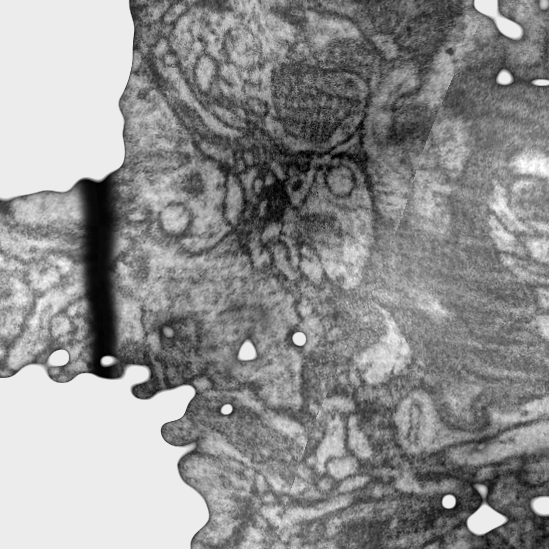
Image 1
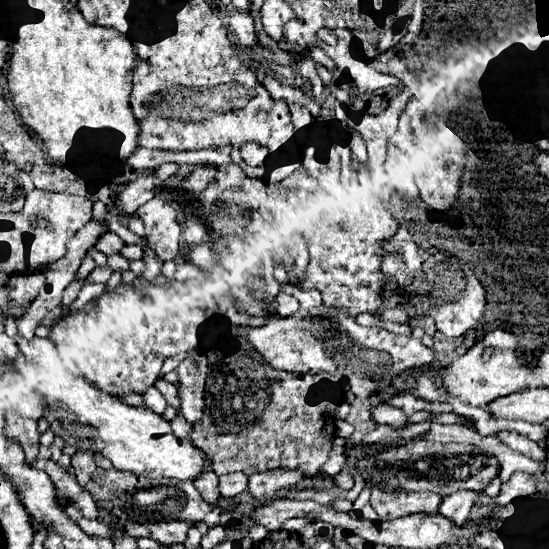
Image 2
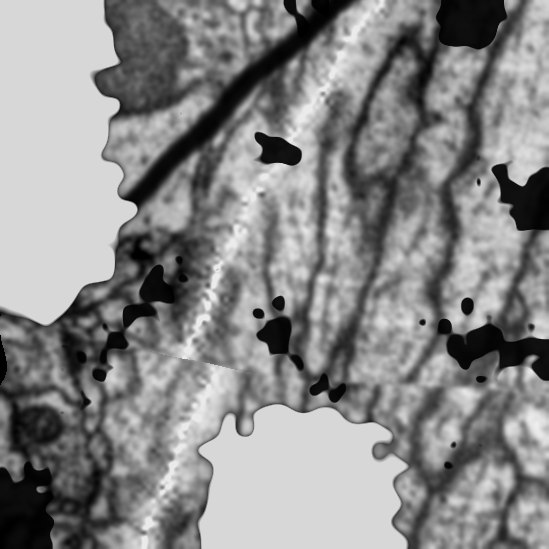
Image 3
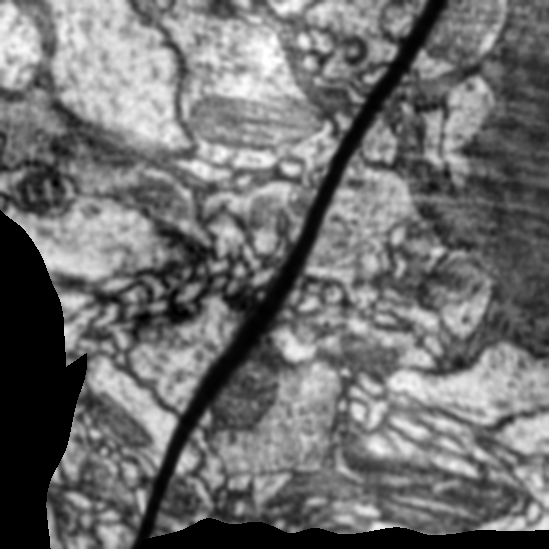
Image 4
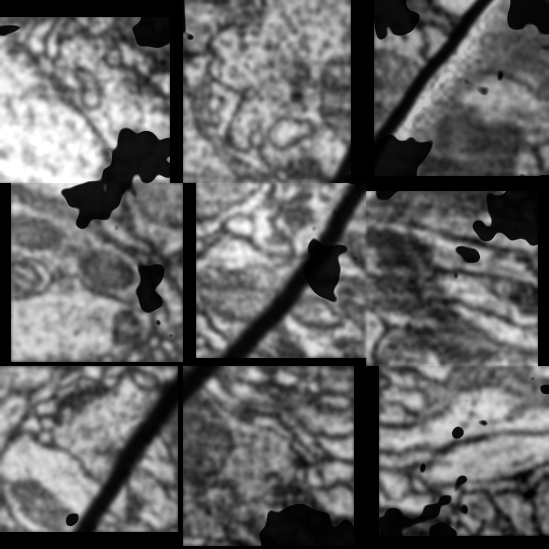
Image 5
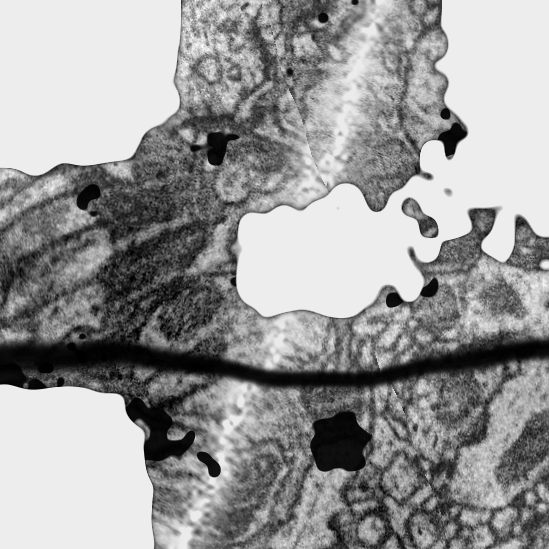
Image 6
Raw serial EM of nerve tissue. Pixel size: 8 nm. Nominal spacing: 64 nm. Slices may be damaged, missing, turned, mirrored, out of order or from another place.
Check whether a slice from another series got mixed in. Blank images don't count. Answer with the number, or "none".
3

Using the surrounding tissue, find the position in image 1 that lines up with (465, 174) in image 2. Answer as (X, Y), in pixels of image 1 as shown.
(359, 245)

